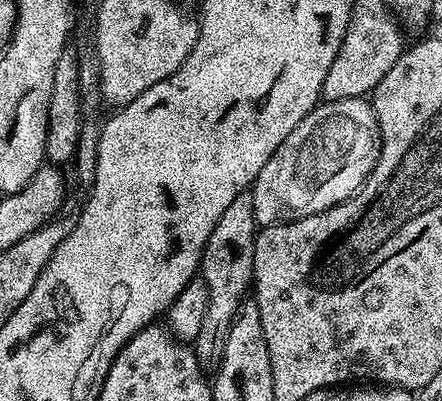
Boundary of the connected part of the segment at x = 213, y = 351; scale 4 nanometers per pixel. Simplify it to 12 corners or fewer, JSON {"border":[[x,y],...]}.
{"border":[[251,191],[214,222],[199,275],[210,306],[194,351],[219,365],[253,287]]}

